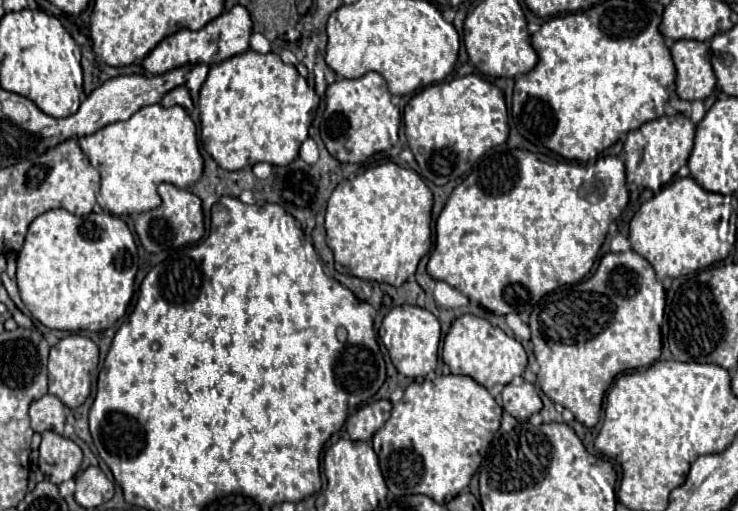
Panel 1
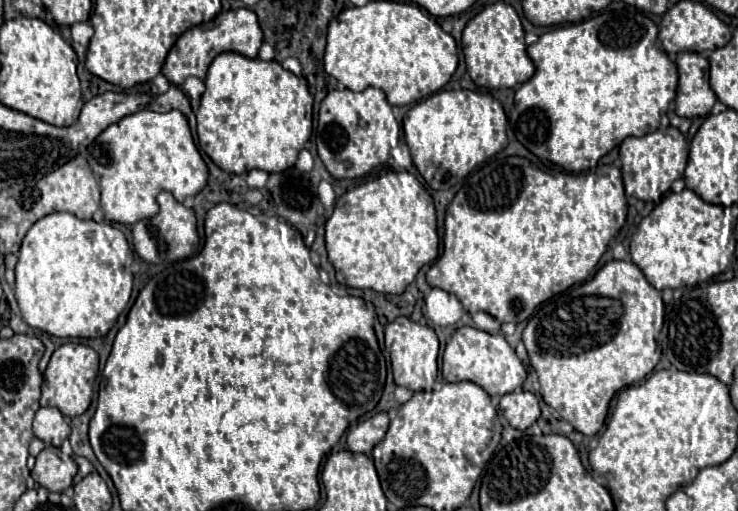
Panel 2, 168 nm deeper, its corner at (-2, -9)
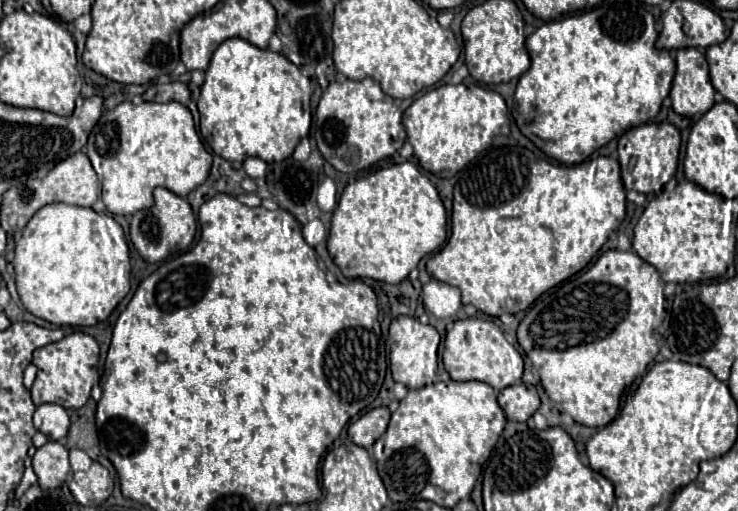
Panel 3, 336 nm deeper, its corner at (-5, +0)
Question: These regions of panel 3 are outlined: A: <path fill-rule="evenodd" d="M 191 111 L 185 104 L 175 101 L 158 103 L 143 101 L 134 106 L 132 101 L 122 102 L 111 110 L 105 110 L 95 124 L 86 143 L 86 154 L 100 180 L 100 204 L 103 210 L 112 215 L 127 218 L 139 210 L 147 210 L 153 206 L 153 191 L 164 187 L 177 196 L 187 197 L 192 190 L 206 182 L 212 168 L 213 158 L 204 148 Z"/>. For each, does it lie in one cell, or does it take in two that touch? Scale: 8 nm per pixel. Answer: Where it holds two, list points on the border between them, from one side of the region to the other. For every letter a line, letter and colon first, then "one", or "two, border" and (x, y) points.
A: one

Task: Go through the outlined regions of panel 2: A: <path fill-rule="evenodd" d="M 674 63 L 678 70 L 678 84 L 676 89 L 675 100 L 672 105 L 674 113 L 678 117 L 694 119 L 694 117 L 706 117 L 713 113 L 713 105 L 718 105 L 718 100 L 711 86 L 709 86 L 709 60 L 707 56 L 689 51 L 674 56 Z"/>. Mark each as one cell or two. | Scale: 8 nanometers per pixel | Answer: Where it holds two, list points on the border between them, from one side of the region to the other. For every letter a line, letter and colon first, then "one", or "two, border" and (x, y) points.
A: one

